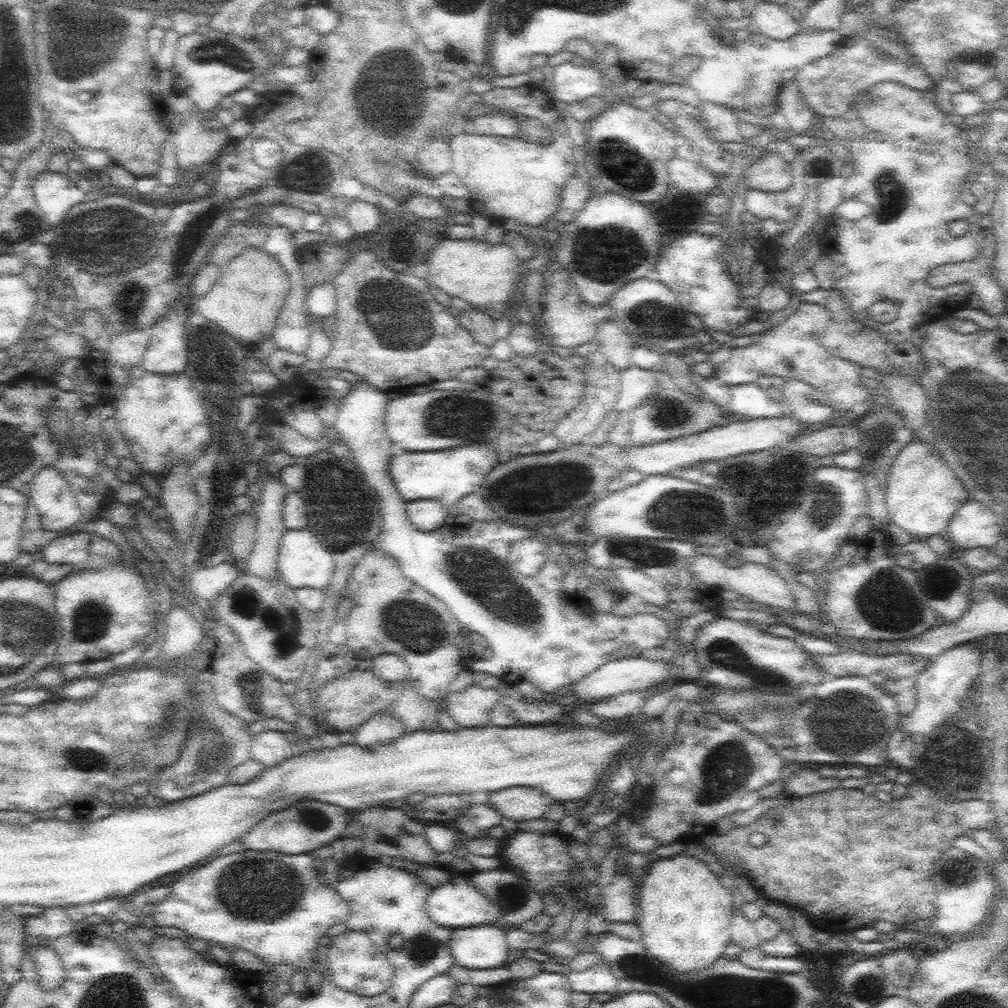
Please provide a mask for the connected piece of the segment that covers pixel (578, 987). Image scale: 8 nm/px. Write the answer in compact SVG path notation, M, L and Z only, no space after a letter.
M600 962L595 967L590 967L584 971L570 971L568 978L574 992L586 992L588 994L598 994L598 992L608 992L616 996L619 977L606 974L606 962Z

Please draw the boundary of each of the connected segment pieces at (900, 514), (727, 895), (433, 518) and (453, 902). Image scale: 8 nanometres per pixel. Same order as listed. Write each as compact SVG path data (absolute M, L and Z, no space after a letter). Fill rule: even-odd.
M928 440L926 442L913 441L898 453L896 461L892 464L885 491L892 524L896 524L912 535L912 542L924 542L930 536L945 535L952 516L968 500L968 490L964 488L964 483L956 476L955 470L946 464L938 448L930 444Z
M685 851L658 859L648 870L649 873L640 882L639 913L636 918L636 924L643 932L641 941L644 948L662 964L672 967L680 974L714 966L731 944L731 921L736 908L736 894L724 888L721 878L710 870L704 860L688 855Z
M420 499L407 501L408 518L424 532L434 532L444 525L449 513L438 499Z
M458 876L458 878L450 878L446 884L441 884L434 888L432 893L428 895L426 901L426 910L430 920L434 920L441 927L450 928L452 930L458 928L480 927L483 925L495 925L496 921L500 923L500 906L494 904L490 898L484 896L471 880Z

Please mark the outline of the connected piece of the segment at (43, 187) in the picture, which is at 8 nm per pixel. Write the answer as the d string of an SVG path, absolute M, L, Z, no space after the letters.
M42 171L33 184L38 208L49 220L52 230L63 221L67 212L84 202L87 186L70 182L66 173Z

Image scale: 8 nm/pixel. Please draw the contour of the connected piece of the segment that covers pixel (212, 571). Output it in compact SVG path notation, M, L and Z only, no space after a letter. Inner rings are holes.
M231 559L210 568L201 568L192 573L192 588L206 600L214 600L245 572L242 562Z

